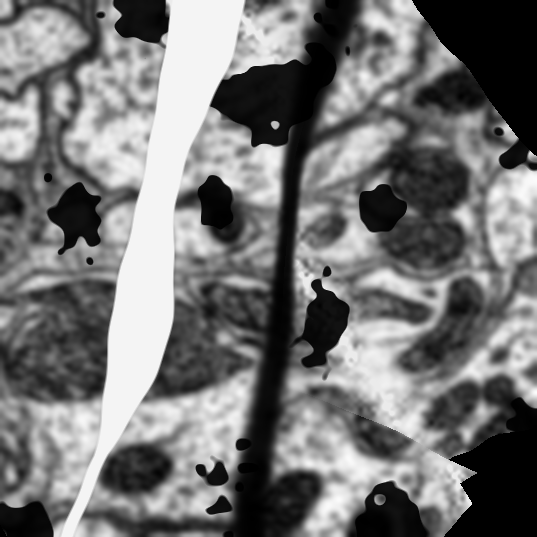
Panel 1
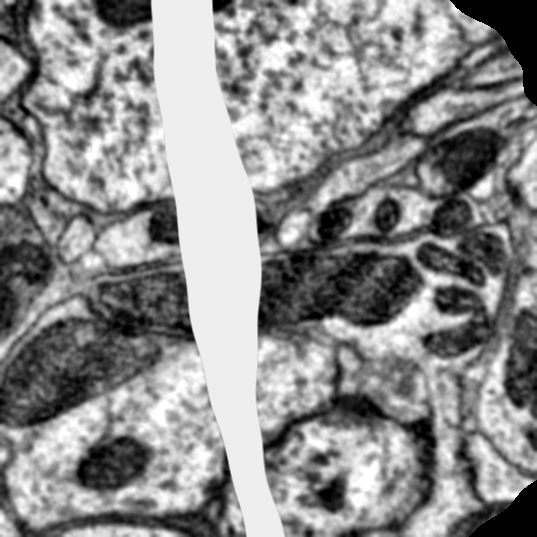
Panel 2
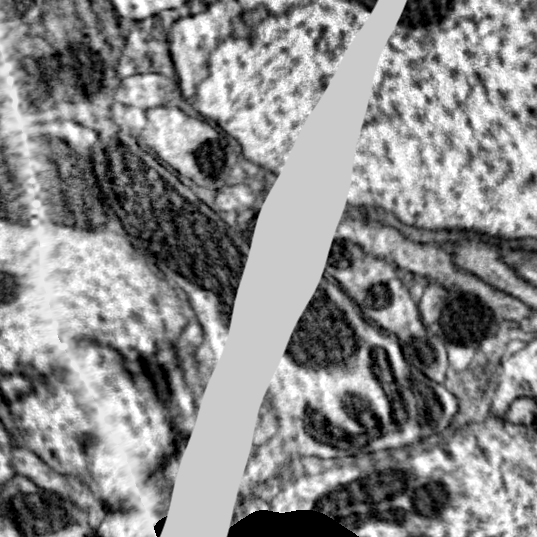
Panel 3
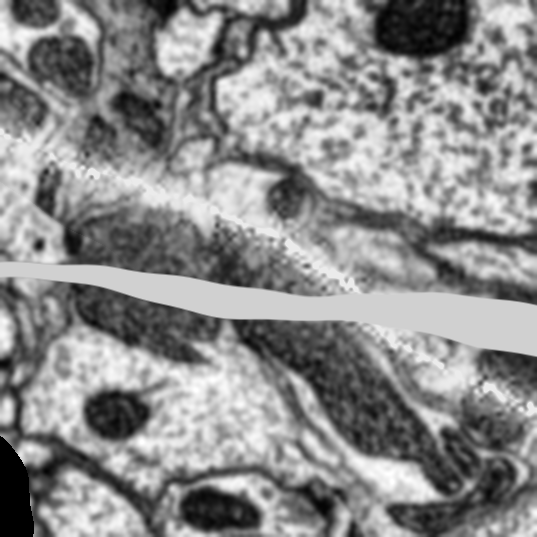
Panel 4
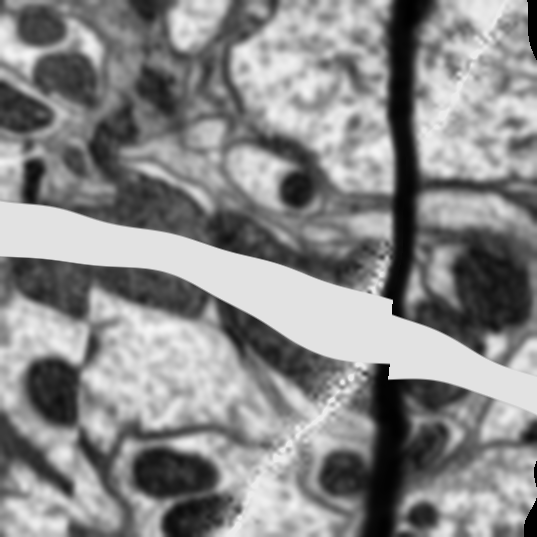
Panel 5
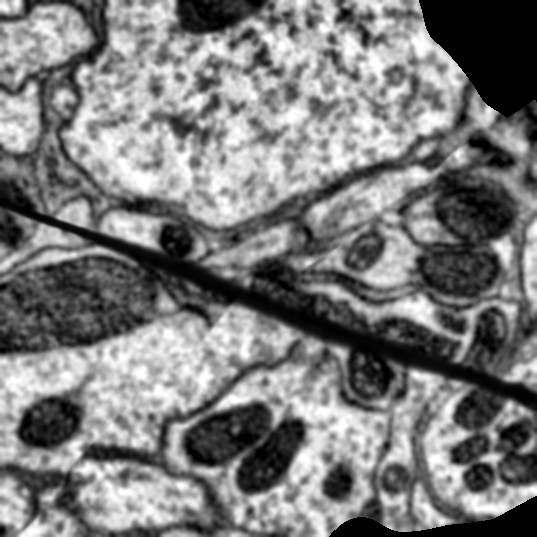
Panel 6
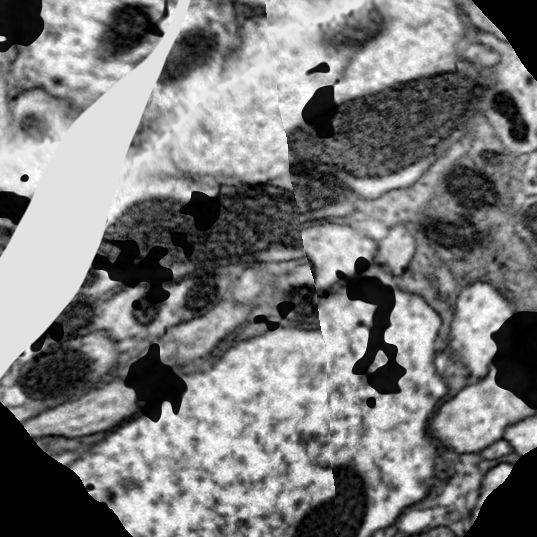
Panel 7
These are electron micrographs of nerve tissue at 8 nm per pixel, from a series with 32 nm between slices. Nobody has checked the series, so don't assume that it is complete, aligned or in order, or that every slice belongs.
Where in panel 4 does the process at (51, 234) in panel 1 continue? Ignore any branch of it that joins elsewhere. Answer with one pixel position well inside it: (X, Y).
(195, 155)

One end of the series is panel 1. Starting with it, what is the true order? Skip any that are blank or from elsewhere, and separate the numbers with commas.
1, 6, 5, 4, 7, 2, 3

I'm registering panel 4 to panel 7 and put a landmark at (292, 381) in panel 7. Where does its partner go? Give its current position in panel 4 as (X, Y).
(354, 155)

